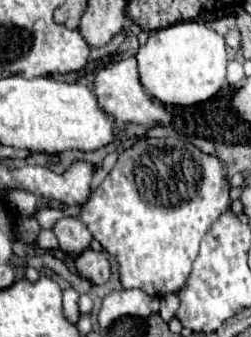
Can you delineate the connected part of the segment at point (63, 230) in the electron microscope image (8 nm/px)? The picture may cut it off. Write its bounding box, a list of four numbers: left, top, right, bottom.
[52,216,92,254]

